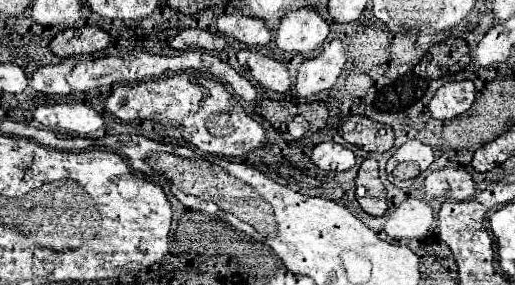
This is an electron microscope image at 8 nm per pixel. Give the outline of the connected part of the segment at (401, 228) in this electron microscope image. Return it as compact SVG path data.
M404 201L386 223L386 233L394 239L420 239L434 223L434 209L424 201Z

